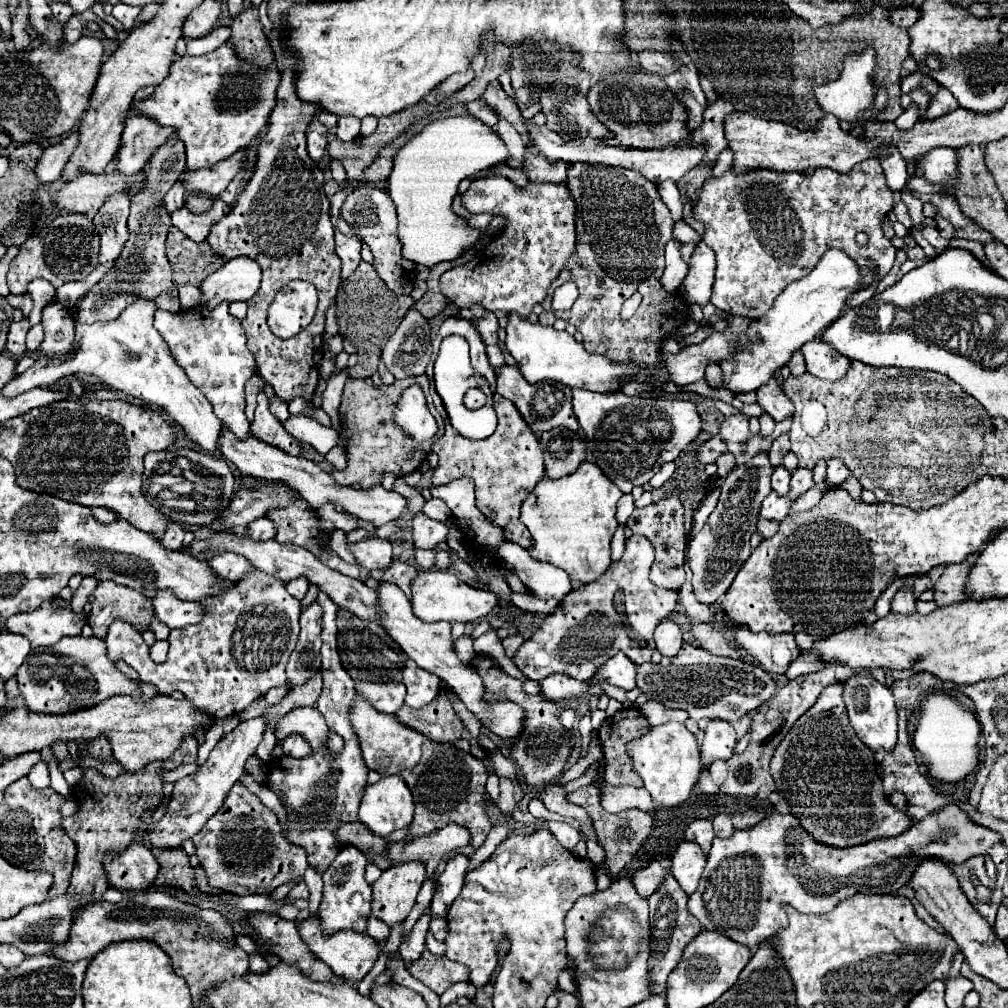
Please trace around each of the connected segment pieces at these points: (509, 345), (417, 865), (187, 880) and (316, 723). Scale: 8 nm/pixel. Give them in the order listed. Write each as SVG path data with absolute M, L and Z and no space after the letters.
M517 312L507 314L507 338L505 348L517 360L517 366L529 384L541 380L557 380L571 388L585 388L591 392L613 394L623 388L631 378L637 378L639 364L635 362L613 362L601 354L589 354L581 342L577 342L567 332L557 332L551 326L541 326L539 322L531 324L527 318Z
M421 862L395 864L385 870L373 884L373 916L383 920L389 928L401 924L411 912L423 880L425 866Z
M151 848L151 852L159 862L159 876L155 878L153 886L173 886L189 894L201 894L195 884L193 866L189 864L189 858L183 852L183 848L173 848L173 850Z
M295 708L275 722L277 740L285 740L285 736L299 734L311 744L313 752L327 752L325 748L327 732L329 728L325 724L325 718L315 708Z

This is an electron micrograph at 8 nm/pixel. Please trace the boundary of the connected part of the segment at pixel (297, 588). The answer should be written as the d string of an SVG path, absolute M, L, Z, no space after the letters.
M297 578L297 580L287 582L287 592L289 592L291 596L295 596L297 600L303 600L305 594L307 594L307 590L309 590L309 582L303 580L303 578Z

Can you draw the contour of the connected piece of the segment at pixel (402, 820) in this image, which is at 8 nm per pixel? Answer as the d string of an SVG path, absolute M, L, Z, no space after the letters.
M383 776L377 784L367 786L359 806L359 822L375 836L387 836L413 822L413 798L399 776Z

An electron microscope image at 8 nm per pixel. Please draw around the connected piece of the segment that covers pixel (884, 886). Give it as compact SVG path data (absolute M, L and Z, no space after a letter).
M955 804L943 806L939 812L929 814L925 820L913 824L903 834L891 840L873 840L871 844L859 844L855 848L823 848L823 844L815 844L811 838L807 838L807 832L799 828L799 820L795 820L791 814L783 816L779 812L773 812L755 828L735 830L731 838L713 840L699 888L689 896L687 908L703 924L705 930L719 932L743 946L749 946L751 950L757 950L763 942L789 926L785 914L787 904L801 914L823 914L857 892L897 894L899 888L907 886L915 868L925 858L941 860L945 864L961 864L979 852L987 852L987 848L997 842L999 836L995 836L995 832L973 824L967 814Z

